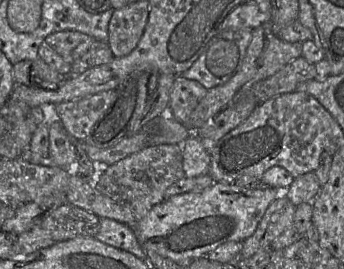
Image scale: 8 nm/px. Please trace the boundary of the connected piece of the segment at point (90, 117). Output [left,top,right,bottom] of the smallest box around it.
[55,89,116,141]

